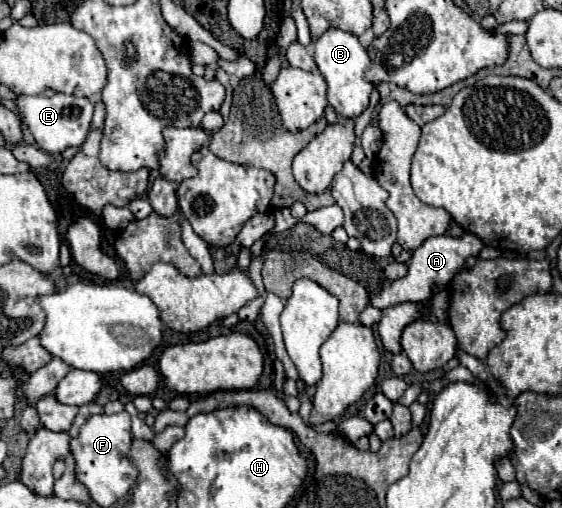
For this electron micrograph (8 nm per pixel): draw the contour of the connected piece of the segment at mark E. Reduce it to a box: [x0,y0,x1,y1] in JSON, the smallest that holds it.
[16,94,94,154]

